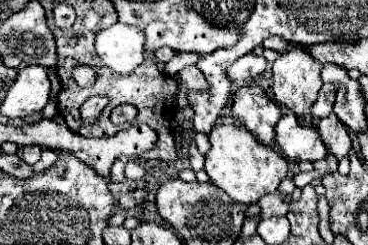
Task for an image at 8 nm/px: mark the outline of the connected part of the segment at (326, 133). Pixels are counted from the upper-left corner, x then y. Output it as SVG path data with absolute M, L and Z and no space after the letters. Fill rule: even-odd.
M332 113L326 119L320 119L316 123L320 137L324 141L324 145L328 147L328 151L338 159L338 171L344 175L350 169L350 149L352 149L352 141L348 137L346 127L342 125L342 121Z

